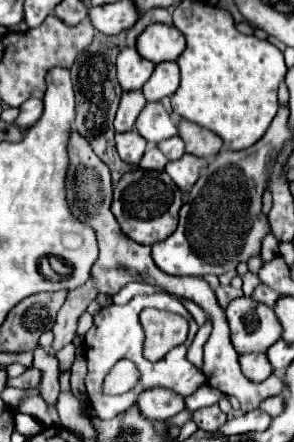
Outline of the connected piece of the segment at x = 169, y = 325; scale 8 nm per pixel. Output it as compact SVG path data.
M147 308L141 311L139 319L145 330L143 356L151 362L161 360L171 348L187 340L187 320L181 316Z

